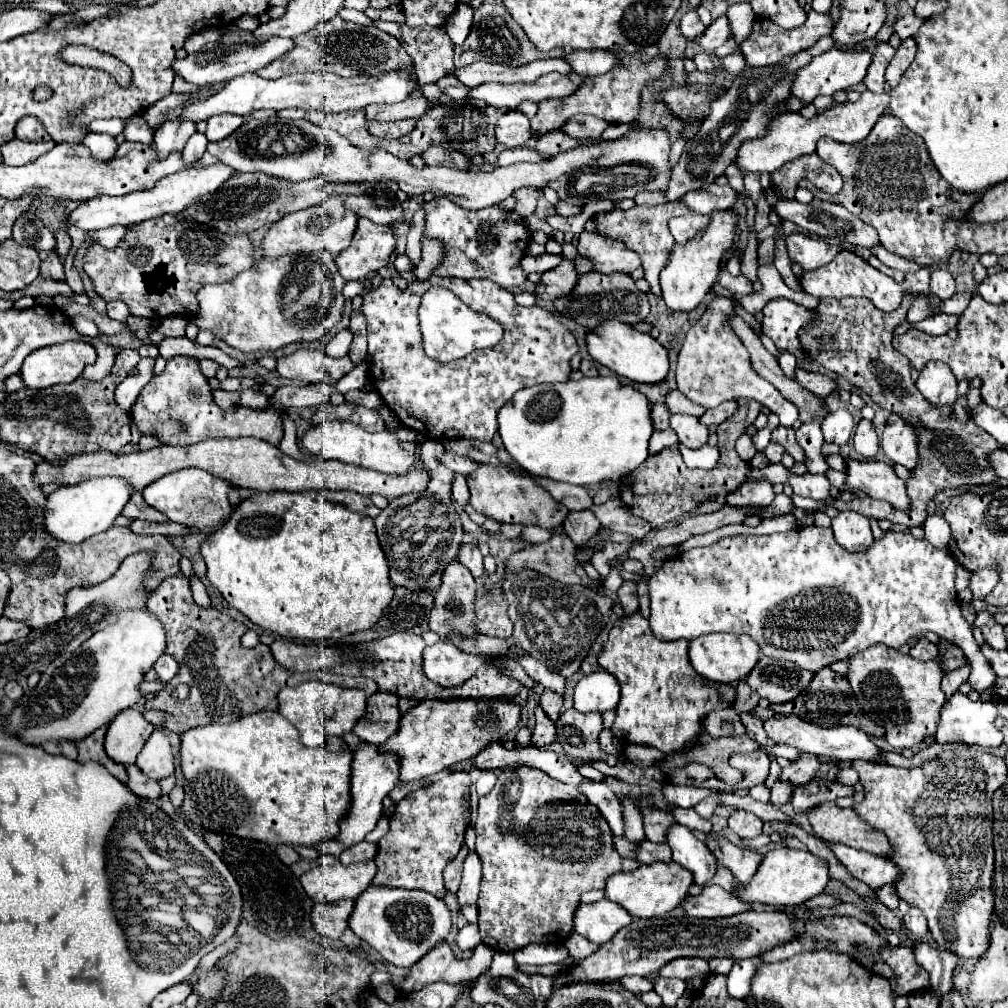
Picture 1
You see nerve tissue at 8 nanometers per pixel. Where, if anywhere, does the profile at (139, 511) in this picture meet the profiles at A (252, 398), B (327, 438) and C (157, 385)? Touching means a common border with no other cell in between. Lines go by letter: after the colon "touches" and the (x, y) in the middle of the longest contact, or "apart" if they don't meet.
A: apart
B: apart
C: apart

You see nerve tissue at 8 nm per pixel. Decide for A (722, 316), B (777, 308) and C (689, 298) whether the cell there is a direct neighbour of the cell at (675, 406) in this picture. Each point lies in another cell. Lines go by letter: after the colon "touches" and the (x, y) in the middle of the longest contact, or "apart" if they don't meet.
A: touches (690, 399)
B: apart
C: apart

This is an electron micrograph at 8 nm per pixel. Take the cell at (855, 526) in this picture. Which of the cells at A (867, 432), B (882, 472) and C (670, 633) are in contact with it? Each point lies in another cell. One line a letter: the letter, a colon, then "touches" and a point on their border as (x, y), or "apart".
A: apart
B: apart
C: touches (844, 547)

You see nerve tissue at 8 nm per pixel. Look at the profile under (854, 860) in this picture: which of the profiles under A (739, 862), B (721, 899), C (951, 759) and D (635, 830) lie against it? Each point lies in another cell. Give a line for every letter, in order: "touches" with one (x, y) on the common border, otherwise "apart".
A: apart
B: apart
C: touches (896, 866)
D: apart

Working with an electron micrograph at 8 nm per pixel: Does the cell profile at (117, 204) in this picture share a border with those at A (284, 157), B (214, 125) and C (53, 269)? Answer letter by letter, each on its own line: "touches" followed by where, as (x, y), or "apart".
A: touches (228, 165)
B: apart
C: apart

